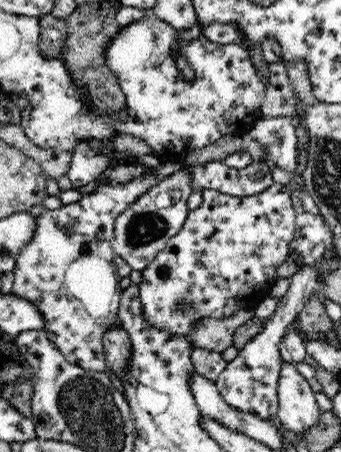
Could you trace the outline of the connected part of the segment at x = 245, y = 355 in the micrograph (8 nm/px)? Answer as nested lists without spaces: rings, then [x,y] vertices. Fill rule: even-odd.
[[[304,266],[290,278],[288,291],[279,299],[274,315],[265,321],[264,329],[252,338],[238,355],[227,362],[224,371],[218,375],[215,384],[224,401],[232,407],[245,411],[262,420],[271,420],[279,410],[278,379],[282,369],[282,359],[279,345],[286,333],[294,331],[300,312],[306,301],[314,295],[321,293],[325,277],[320,274],[318,266]]]

